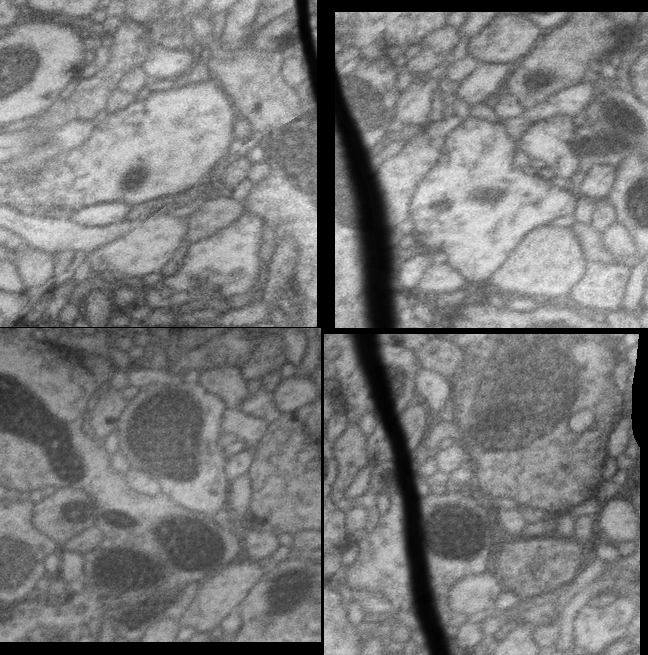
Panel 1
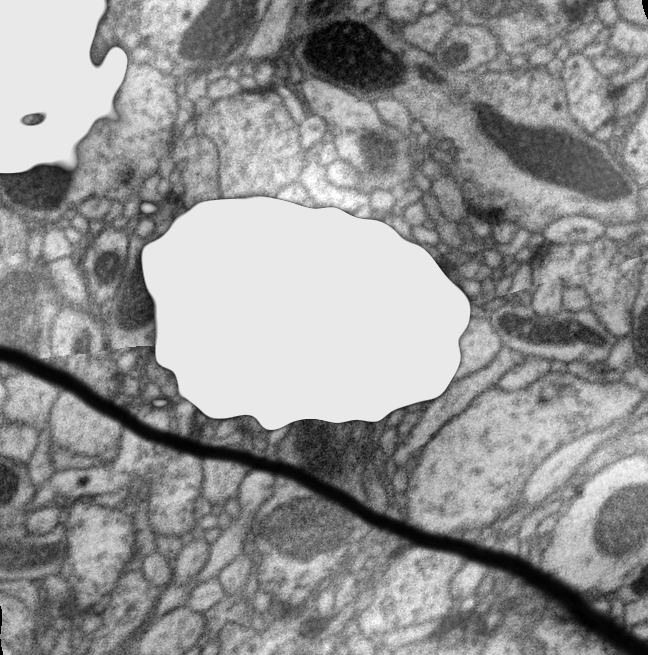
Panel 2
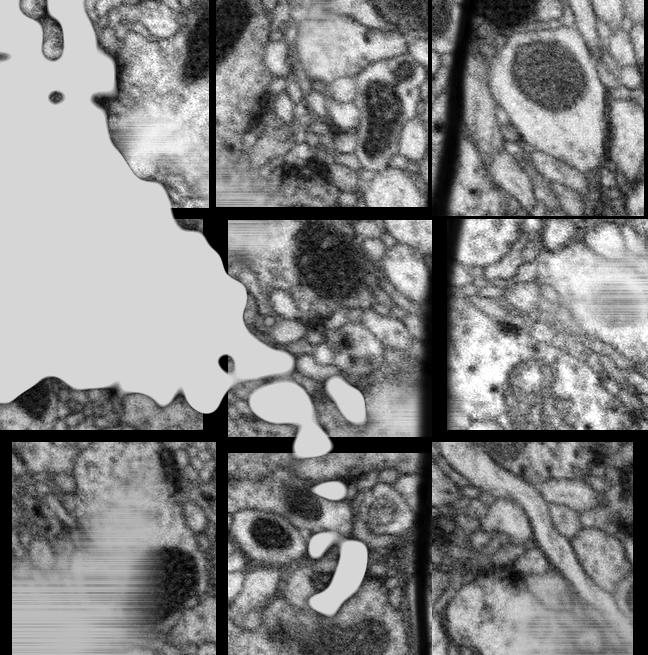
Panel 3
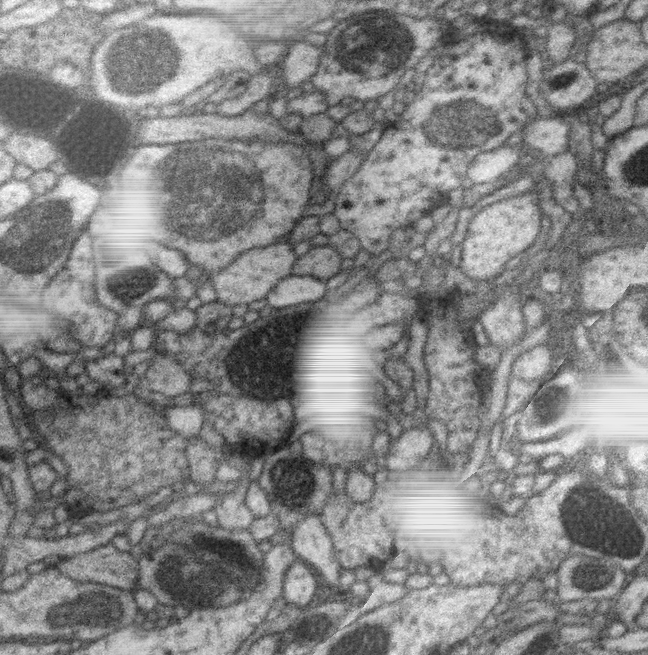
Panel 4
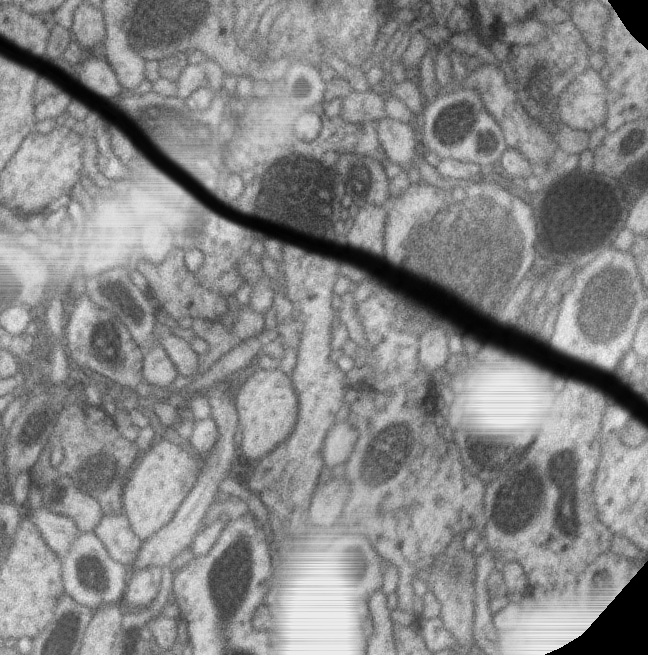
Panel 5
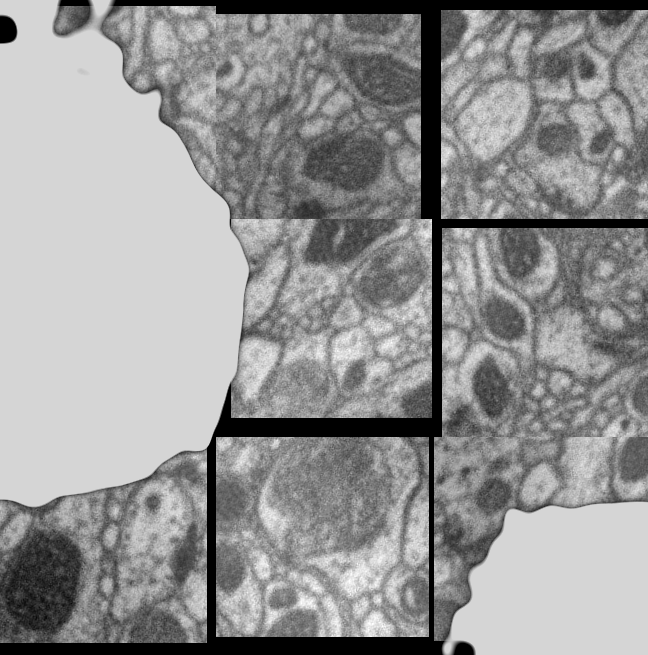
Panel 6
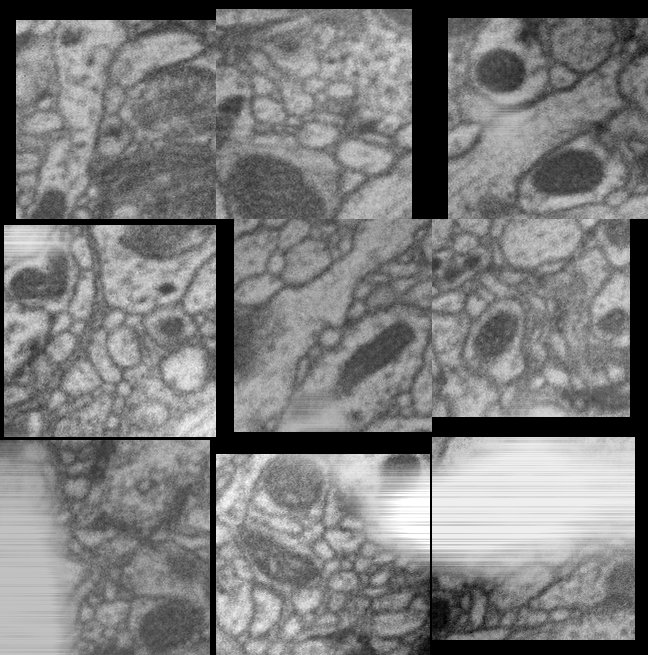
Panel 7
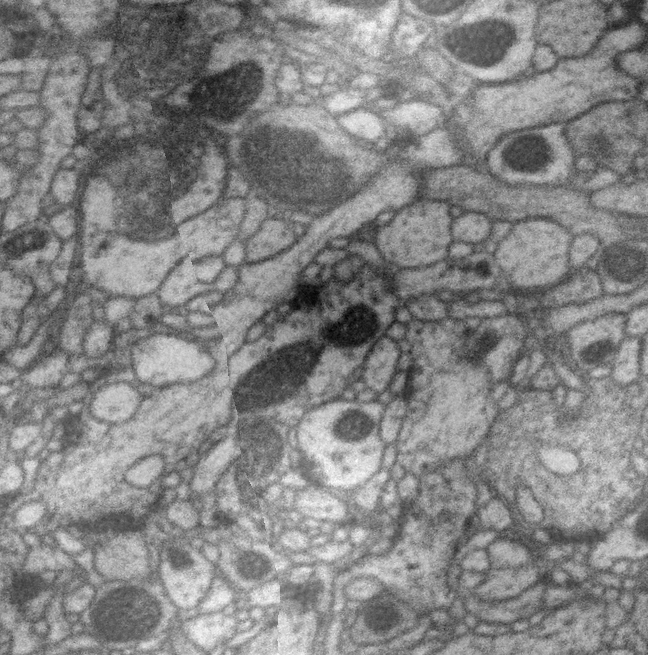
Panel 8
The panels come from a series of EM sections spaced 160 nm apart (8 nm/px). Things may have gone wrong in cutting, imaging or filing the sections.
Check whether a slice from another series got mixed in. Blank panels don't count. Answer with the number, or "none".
none

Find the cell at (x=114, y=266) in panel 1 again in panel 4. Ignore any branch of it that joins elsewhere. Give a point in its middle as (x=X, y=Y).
(x=249, y=278)

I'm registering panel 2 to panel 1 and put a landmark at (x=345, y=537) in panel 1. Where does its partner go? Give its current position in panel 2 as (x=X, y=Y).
(x=188, y=114)

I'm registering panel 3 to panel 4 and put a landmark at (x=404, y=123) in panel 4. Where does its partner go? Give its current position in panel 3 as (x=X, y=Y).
(x=530, y=347)

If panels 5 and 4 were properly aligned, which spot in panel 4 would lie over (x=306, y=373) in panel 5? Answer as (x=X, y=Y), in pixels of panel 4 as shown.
(x=446, y=237)

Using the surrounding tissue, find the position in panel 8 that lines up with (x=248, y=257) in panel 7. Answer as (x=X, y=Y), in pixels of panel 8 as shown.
(x=208, y=229)

